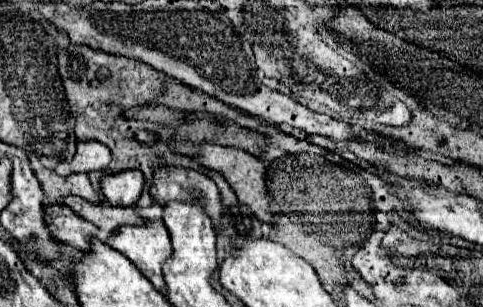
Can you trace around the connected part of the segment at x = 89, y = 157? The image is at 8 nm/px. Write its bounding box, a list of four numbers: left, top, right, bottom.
[55,142,112,176]

